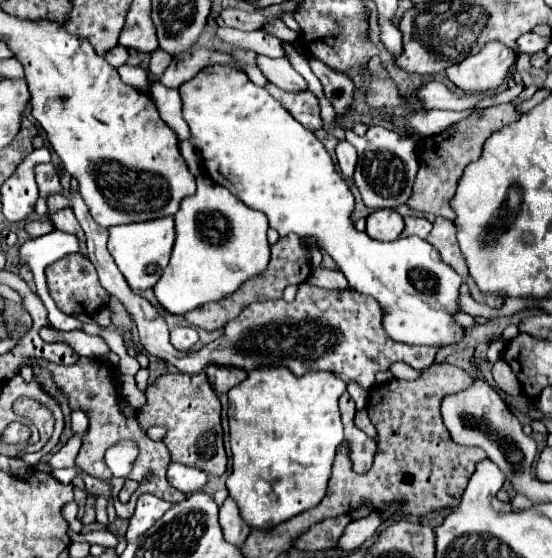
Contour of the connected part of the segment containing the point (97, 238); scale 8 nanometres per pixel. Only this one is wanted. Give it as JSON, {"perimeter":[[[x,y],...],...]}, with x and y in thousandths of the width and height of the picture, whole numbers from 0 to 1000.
{"perimeter":[[[92,292],[63,296],[63,321],[71,332],[71,360],[63,378],[82,385],[85,378],[85,353],[111,346],[129,360],[129,375],[147,400],[158,421],[158,446],[161,464],[172,475],[183,511],[212,532],[223,550],[241,568],[255,618],[270,636],[281,636],[310,654],[317,654],[328,668],[364,668],[375,654],[397,658],[437,658],[444,665],[462,665],[469,658],[520,658],[534,672],[553,672],[556,665],[600,665],[607,672],[625,672],[625,679],[650,686],[658,697],[679,690],[679,672],[687,665],[705,661],[716,647],[734,647],[748,661],[777,658],[788,643],[795,625],[784,622],[759,622],[759,618],[734,618],[716,615],[690,586],[690,557],[687,543],[665,529],[650,529],[647,522],[592,522],[567,514],[560,507],[542,511],[538,532],[531,543],[516,543],[513,536],[498,539],[466,539],[455,543],[447,554],[433,561],[422,575],[408,582],[400,611],[386,611],[371,618],[364,629],[321,629],[308,615],[308,597],[299,572],[284,561],[284,554],[259,536],[255,529],[241,525],[219,486],[208,478],[205,461],[194,450],[194,410],[179,407],[150,353],[143,346],[121,342],[107,328],[107,314]]]}

